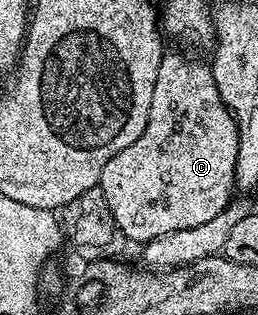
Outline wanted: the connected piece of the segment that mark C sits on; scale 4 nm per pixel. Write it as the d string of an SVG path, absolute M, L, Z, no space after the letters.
M166 52L159 63L159 75L155 75L155 91L151 95L151 111L147 115L147 127L143 127L143 135L131 143L131 147L123 147L119 155L107 159L107 167L103 167L100 187L106 197L107 207L114 217L116 232L121 237L125 236L129 241L144 243L151 239L159 239L163 235L171 235L171 231L187 231L187 227L199 227L209 220L215 219L227 208L231 200L231 194L235 186L235 159L237 158L237 148L239 147L239 135L237 134L237 124L231 115L231 111L223 103L219 91L213 82L213 70L208 64L201 61L192 61L189 57L184 57L181 53Z

